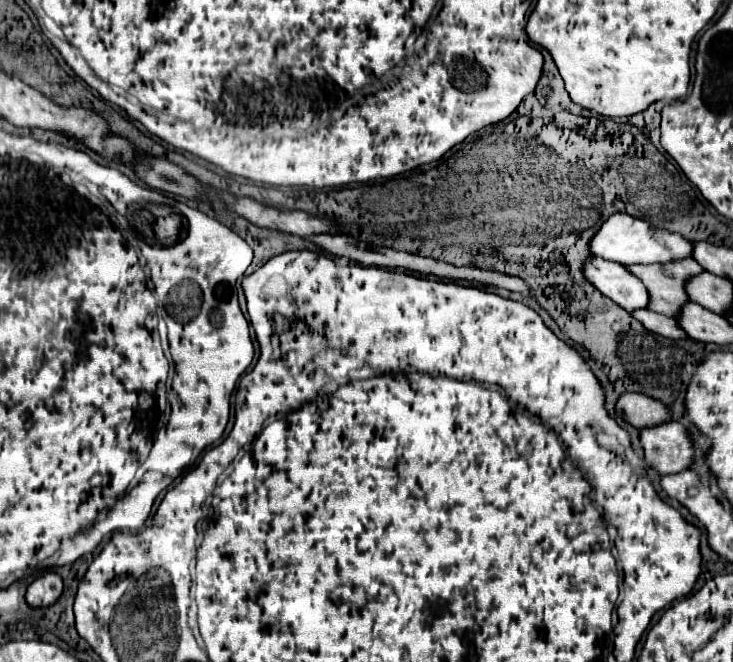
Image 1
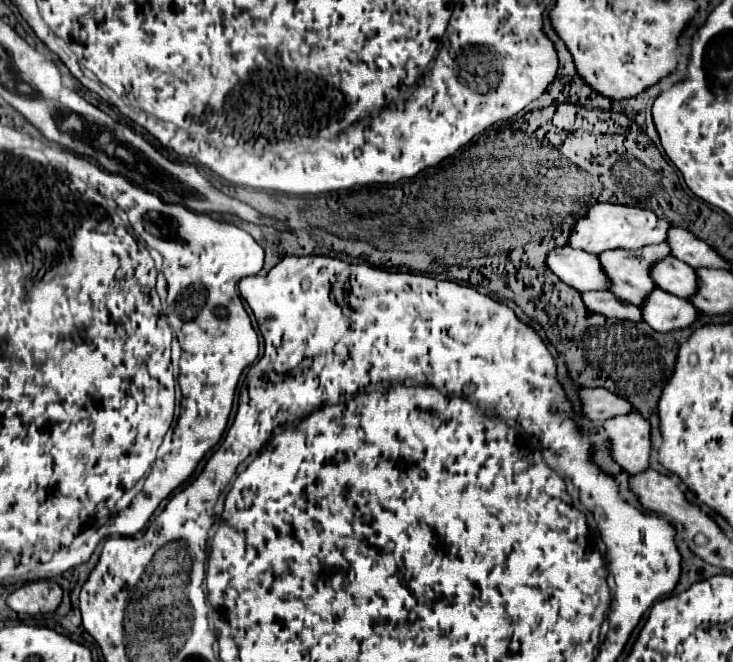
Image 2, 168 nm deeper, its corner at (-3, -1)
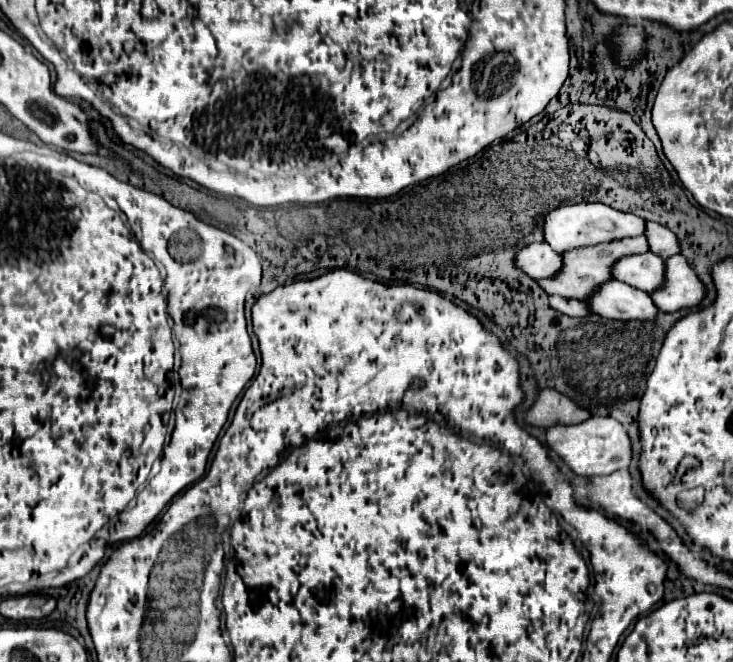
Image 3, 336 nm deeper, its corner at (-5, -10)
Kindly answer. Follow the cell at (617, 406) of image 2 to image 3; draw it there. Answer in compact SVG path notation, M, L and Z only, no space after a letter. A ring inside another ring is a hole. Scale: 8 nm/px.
M542 389L534 405L526 411L524 421L534 427L552 427L552 425L572 425L588 419L590 413L584 407L578 407L572 399L558 393L556 389Z

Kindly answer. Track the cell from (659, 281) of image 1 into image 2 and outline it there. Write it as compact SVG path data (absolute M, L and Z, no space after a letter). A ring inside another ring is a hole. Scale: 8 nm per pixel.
M646 246L646 250L608 250L608 254L600 254L600 262L604 270L610 274L614 282L612 294L632 302L634 306L642 306L646 296L656 290L650 272L652 266L670 254L670 246Z

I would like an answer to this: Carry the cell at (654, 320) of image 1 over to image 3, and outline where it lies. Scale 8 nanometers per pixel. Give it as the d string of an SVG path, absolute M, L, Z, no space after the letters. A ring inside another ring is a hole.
M548 295L548 303L554 311L560 311L564 315L570 317L584 317L588 315L588 311L584 311L584 303L580 303L578 299L566 299L560 295Z

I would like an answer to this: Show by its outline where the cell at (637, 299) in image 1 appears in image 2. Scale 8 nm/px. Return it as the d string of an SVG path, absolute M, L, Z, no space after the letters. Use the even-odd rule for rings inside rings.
M564 246L550 252L548 266L558 278L562 278L562 282L566 282L568 286L580 292L588 292L588 290L608 292L612 288L610 276L606 274L598 256L594 254L586 254L582 250Z

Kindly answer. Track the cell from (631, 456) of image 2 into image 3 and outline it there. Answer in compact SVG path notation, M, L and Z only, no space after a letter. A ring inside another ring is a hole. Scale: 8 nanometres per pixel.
M590 417L576 425L556 425L546 429L546 447L554 451L562 463L572 469L576 475L594 477L594 475L610 475L612 471L626 469L632 459L630 439L626 429L610 417Z

